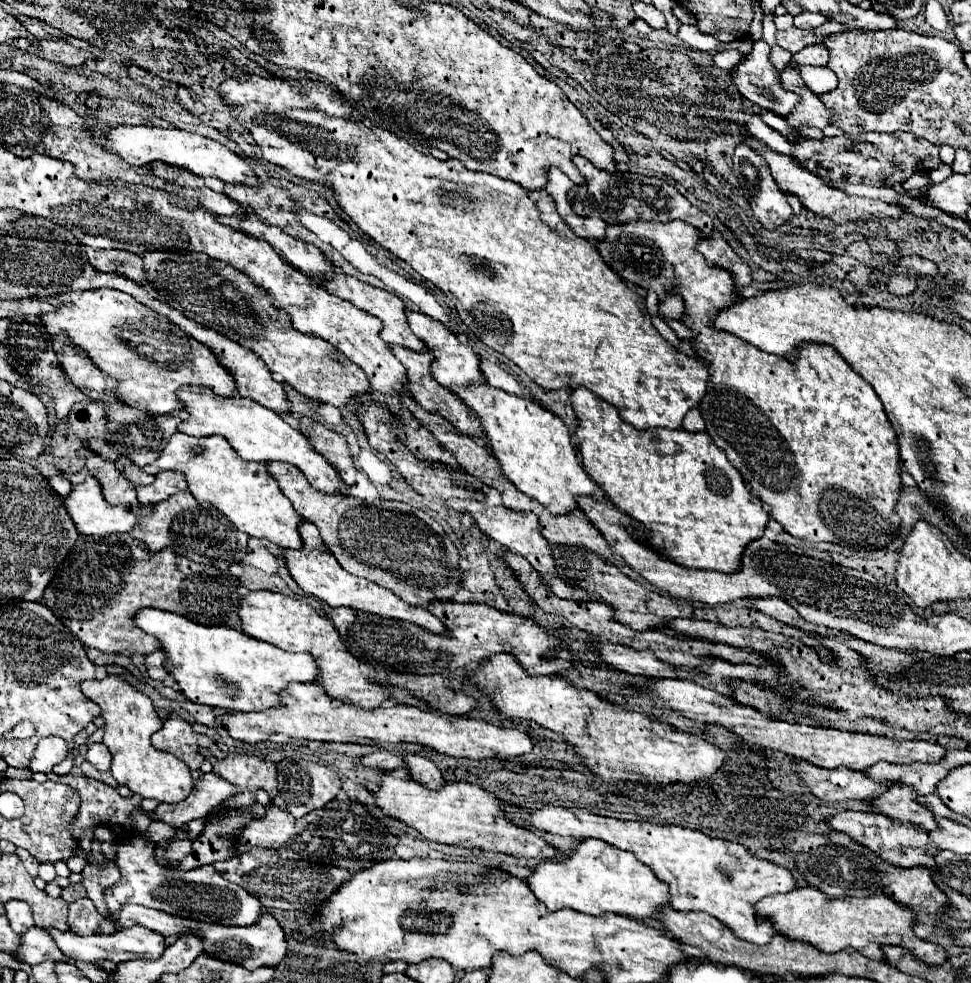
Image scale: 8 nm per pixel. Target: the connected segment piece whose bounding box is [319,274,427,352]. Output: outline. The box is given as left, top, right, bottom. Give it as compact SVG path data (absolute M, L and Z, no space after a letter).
M335 274L331 280L327 282L319 282L327 292L331 292L333 296L337 298L343 298L347 302L351 302L353 306L361 308L363 312L371 314L371 316L377 316L383 320L383 326L385 330L381 330L381 338L385 338L385 342L393 344L393 346L405 346L409 350L417 350L417 352L423 352L427 350L427 346L411 332L409 324L407 324L407 314L405 314L405 304L399 296L395 296L393 292L387 292L383 288L375 288L371 284L365 284L353 276L347 276L347 274Z

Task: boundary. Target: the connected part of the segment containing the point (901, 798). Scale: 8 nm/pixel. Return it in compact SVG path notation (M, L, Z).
M895 786L893 790L887 790L881 798L875 798L871 802L881 814L891 814L891 818L899 822L911 822L921 826L923 830L935 830L935 816L917 798L919 794L913 792L911 786Z

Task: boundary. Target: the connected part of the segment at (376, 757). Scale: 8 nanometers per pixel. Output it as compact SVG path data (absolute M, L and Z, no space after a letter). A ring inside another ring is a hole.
M381 750L381 752L373 752L373 754L363 756L361 764L367 768L377 768L377 770L395 770L395 768L403 768L405 762L401 756Z

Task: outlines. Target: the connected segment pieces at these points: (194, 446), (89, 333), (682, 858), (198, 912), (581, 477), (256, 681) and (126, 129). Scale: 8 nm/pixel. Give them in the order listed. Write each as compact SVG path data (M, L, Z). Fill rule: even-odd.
M177 432L161 456L153 464L147 464L143 470L149 474L157 474L161 470L183 472L189 484L189 492L197 502L213 504L241 532L247 532L253 538L263 538L277 546L297 550L303 544L297 526L303 524L305 518L295 512L291 500L281 492L277 480L267 472L265 462L245 462L221 436L195 438Z
M101 288L69 292L45 300L59 308L57 312L41 316L49 334L55 336L59 332L67 332L75 346L81 346L101 370L119 380L117 398L133 408L149 414L169 414L173 410L181 410L183 404L177 398L177 390L181 386L209 386L219 396L237 394L233 374L221 366L217 354L209 346L181 334L173 322L139 304L125 292Z
M543 806L535 810L529 818L529 824L547 830L553 834L563 834L563 836L575 836L575 838L599 838L607 844L613 844L621 850L631 850L643 864L647 864L657 878L663 878L671 886L671 906L675 910L701 910L723 924L727 924L739 938L745 938L747 942L755 944L769 944L771 938L777 934L777 928L769 920L759 920L755 914L755 904L767 896L767 894L777 894L777 892L791 892L797 888L797 882L791 874L789 868L773 864L769 860L763 860L749 852L745 846L721 838L709 838L707 834L683 826L659 826L651 822L633 822L633 820L615 820L615 818L605 818L597 816L589 810L583 808L557 808L557 806Z
M133 836L117 846L117 858L115 858L121 880L109 888L105 888L105 902L109 910L115 914L121 904L133 902L143 904L147 908L163 910L173 916L201 920L201 922L213 922L223 926L251 926L261 916L261 902L247 894L241 886L225 880L213 866L201 866L197 870L179 872L179 870L167 870L159 866L153 858L149 840L143 836Z
M489 384L471 386L469 390L453 388L453 392L459 394L469 410L479 414L491 454L501 462L503 474L521 492L539 500L555 516L579 510L577 496L587 496L587 486L595 486L595 482L581 468L571 436L559 416L527 398L507 394Z
M141 610L137 626L161 640L167 652L165 668L179 682L187 700L211 708L229 708L235 712L257 712L281 706L281 692L291 682L315 682L321 674L317 658L309 652L285 652L273 644L261 642L237 628L199 626L183 616L161 610Z
M115 126L101 140L101 144L119 154L125 162L133 166L143 166L155 160L161 160L171 166L181 166L197 176L215 176L227 184L245 184L245 186L261 186L259 176L249 166L247 158L231 152L227 146L205 138L195 132L185 132L177 128L157 128L157 126Z

